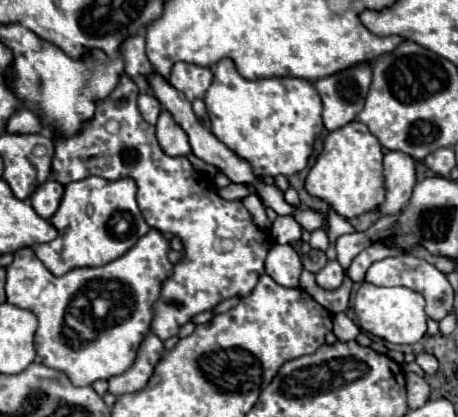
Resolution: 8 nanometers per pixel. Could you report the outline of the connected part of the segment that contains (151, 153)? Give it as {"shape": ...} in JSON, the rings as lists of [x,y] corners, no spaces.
{"shape":[[[124,72],[120,74],[120,84],[104,98],[96,102],[96,112],[92,120],[86,120],[76,136],[64,138],[58,128],[52,128],[50,134],[54,138],[56,154],[52,162],[52,178],[58,180],[60,184],[68,184],[74,180],[84,180],[88,176],[100,176],[106,180],[116,180],[116,178],[134,178],[138,186],[138,206],[148,222],[148,226],[162,230],[162,232],[174,232],[180,236],[180,240],[186,246],[184,250],[184,260],[174,264],[174,274],[164,282],[162,294],[154,306],[154,320],[152,320],[152,330],[158,338],[168,340],[180,332],[180,328],[192,320],[192,316],[210,310],[218,302],[226,298],[244,298],[252,292],[256,286],[258,278],[264,274],[264,260],[268,256],[268,248],[272,248],[270,234],[262,228],[258,228],[252,220],[252,214],[244,208],[242,202],[226,202],[218,196],[214,184],[194,172],[192,164],[188,158],[178,156],[166,156],[162,148],[158,146],[154,126],[150,126],[138,110],[138,86],[136,82],[126,76]]]}

